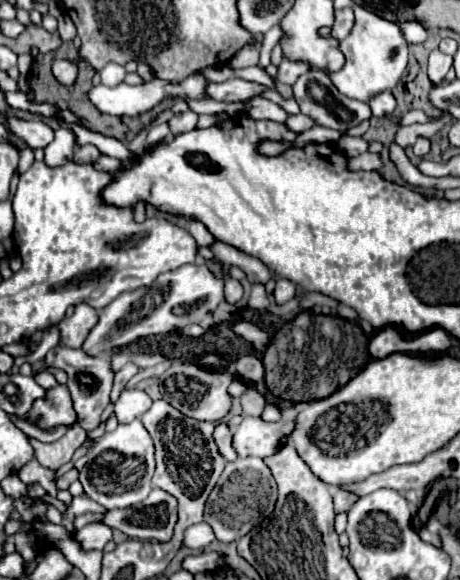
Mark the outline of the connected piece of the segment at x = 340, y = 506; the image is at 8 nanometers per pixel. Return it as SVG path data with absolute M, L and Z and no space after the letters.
M330 488L330 492L332 492L332 498L334 498L336 512L342 512L342 510L346 512L356 502L356 496L354 494L348 494L348 492L340 490L340 488Z

